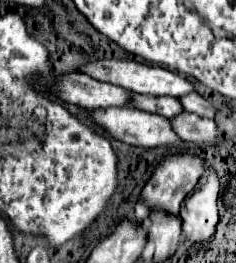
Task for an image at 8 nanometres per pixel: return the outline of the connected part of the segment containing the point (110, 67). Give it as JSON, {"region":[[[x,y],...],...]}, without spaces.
{"region":[[[95,60],[89,62],[85,66],[79,66],[79,72],[101,80],[101,82],[109,82],[115,86],[121,86],[129,92],[137,92],[137,94],[153,94],[153,96],[183,96],[187,92],[193,92],[193,84],[187,82],[181,74],[169,72],[161,66],[149,66],[149,64],[141,64],[135,60]]]}

